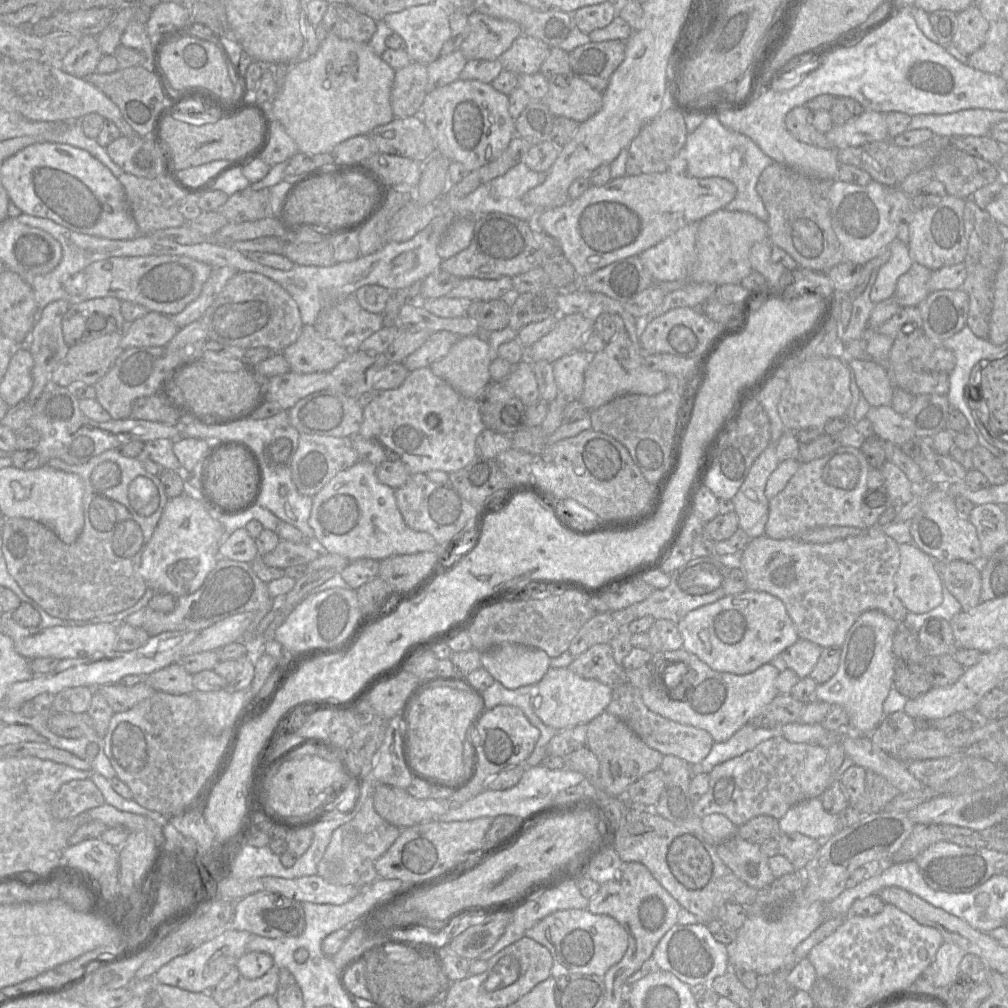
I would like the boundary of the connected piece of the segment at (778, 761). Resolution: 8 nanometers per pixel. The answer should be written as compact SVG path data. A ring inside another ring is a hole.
M783 736L771 737L752 750L716 765L709 773L707 792L693 804L693 810L700 818L713 813L722 814L736 827L760 815L772 816L779 820L798 802L819 798L834 778L835 775L827 762L827 749L822 745L793 743Z

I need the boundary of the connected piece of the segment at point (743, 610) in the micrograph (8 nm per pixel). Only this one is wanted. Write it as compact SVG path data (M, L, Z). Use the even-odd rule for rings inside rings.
M755 590L725 595L713 603L696 608L677 623L677 628L683 638L684 650L695 654L714 671L736 675L751 673L761 665L769 663L799 639L784 603L767 592Z

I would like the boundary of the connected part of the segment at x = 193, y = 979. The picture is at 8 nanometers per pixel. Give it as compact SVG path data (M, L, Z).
M228 927L199 947L163 965L154 974L154 980L156 983L178 987L189 992L209 992L236 966L239 958L246 952L250 934L247 931L238 931Z

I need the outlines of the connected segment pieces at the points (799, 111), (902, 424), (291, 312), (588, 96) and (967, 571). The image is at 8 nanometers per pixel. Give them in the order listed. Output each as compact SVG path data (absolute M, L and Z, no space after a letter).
M804 105L790 110L785 116L785 126L791 135L805 144L818 148L832 148L826 133L818 131L808 121L809 108Z
M890 406L870 407L865 416L874 428L874 435L898 446L916 439L912 424Z
M237 272L199 319L207 341L243 349L267 347L280 353L294 343L304 325L291 295L274 280L254 272Z
M559 76L550 82L542 102L554 116L582 123L602 106L602 92L577 76Z
M963 560L941 565L944 583L951 595L960 603L962 612L978 606L981 592L980 566Z

